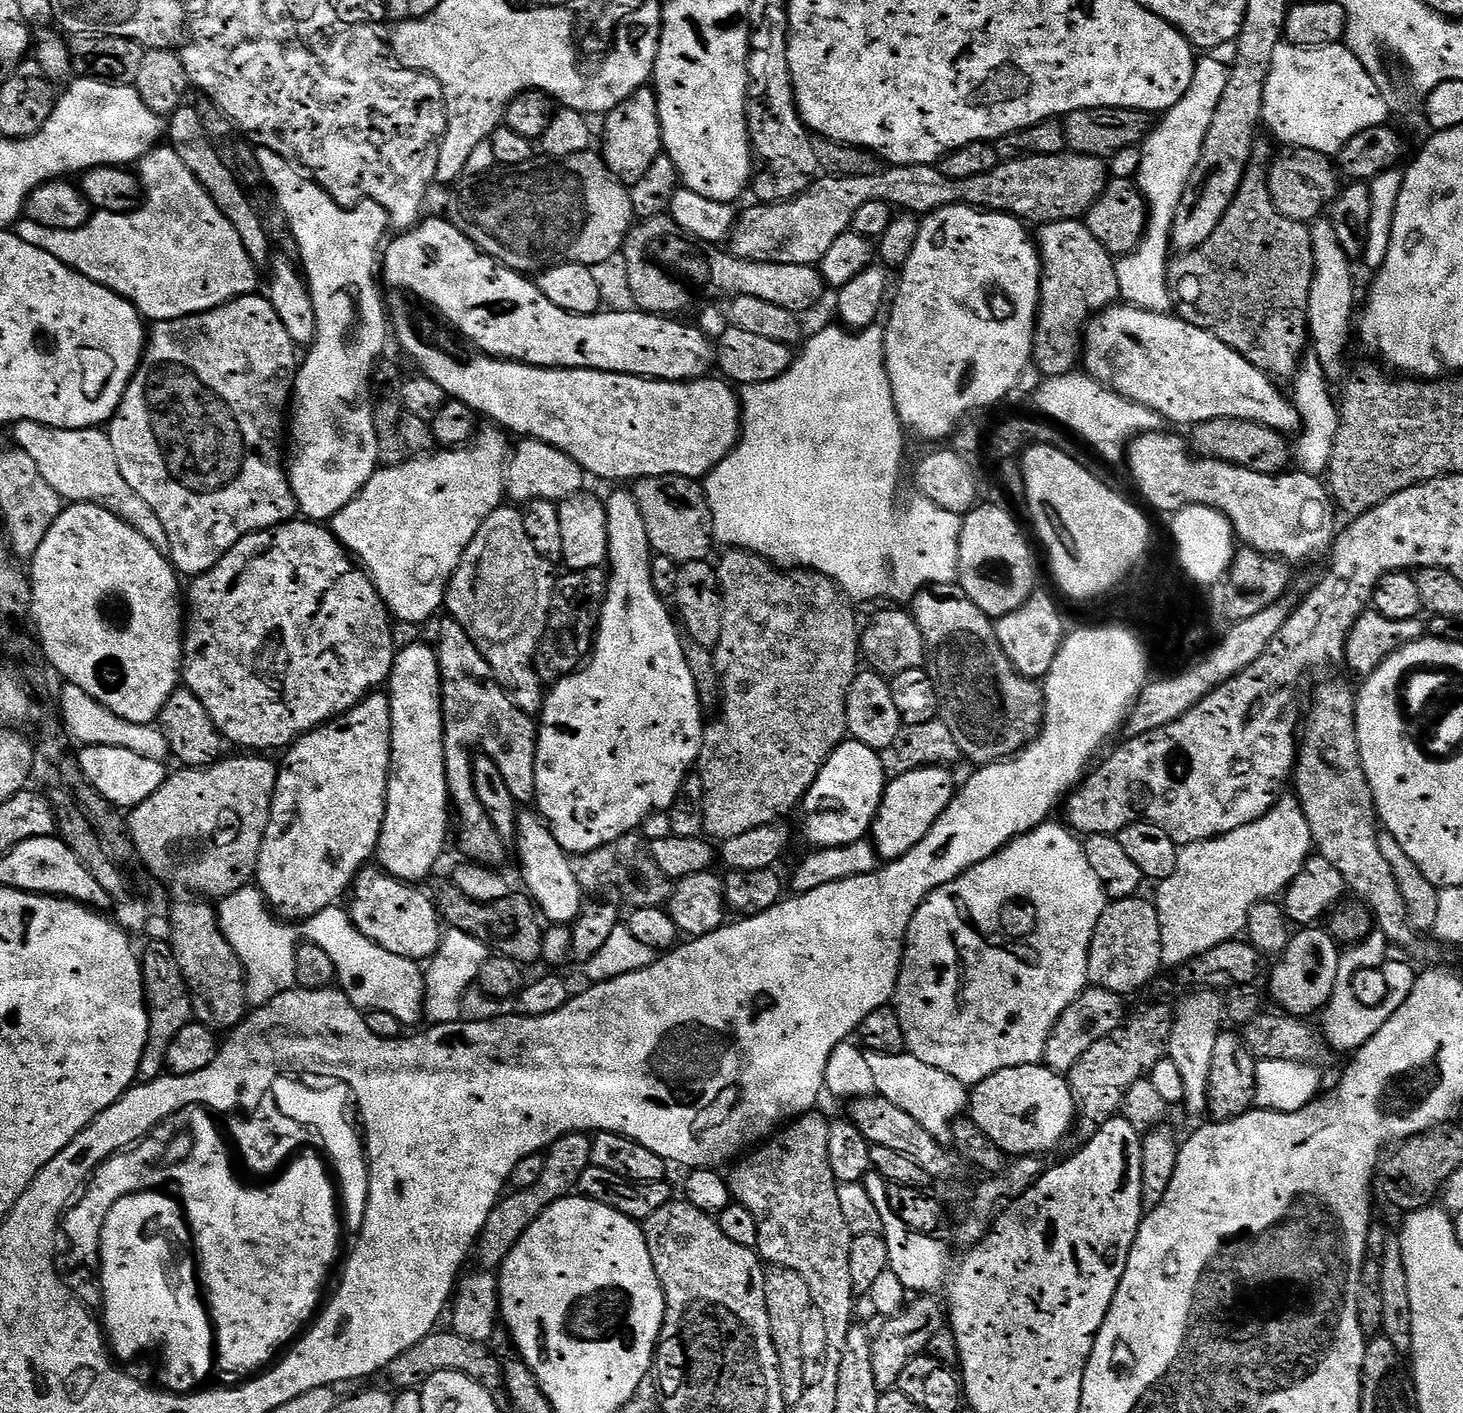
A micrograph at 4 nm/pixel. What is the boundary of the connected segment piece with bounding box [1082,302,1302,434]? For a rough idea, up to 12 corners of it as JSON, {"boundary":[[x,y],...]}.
{"boundary":[[1176,314],[1092,317],[1082,368],[1165,421],[1299,410],[1273,377]]}

